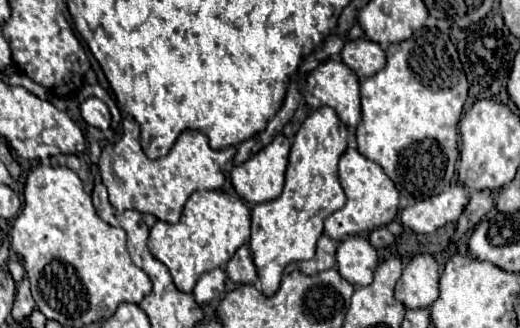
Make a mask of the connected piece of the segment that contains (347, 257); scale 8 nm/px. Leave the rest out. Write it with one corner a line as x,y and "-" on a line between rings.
351,235
337,247
335,253
337,271
351,285
369,285
373,281
373,271
377,267
377,253
367,241
367,237

